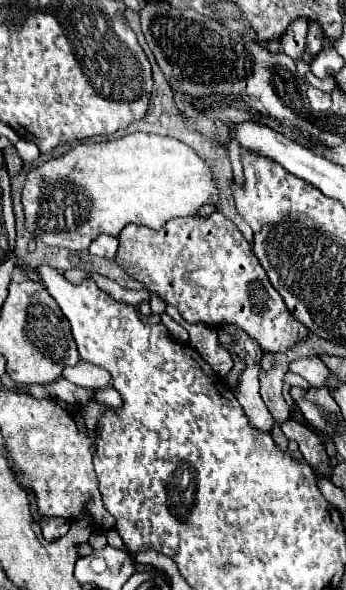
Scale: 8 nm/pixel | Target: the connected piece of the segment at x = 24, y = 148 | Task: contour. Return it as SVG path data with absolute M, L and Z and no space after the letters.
M20 138L20 142L16 144L16 150L18 150L18 154L22 156L24 162L32 162L32 160L40 154L40 150L38 150L36 144L30 144L28 140L22 140L22 138Z

